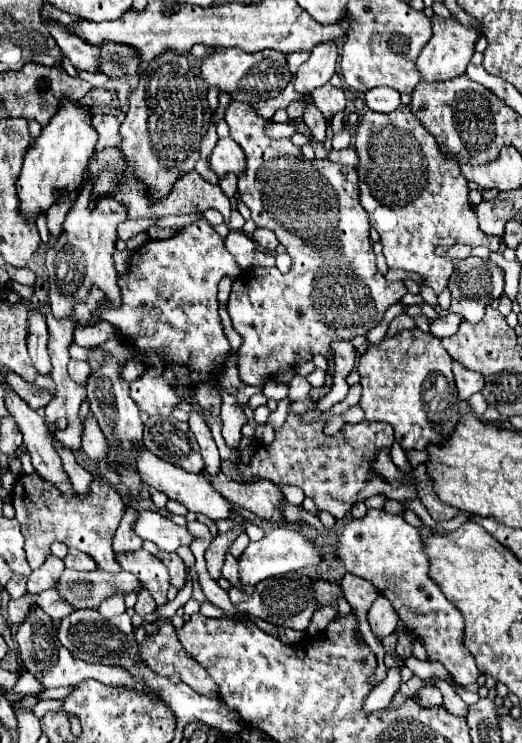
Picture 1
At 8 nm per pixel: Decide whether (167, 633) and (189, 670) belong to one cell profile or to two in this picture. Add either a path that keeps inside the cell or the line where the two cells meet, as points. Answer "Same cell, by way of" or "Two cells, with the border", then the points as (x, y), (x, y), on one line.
Same cell, by way of (170, 656)

